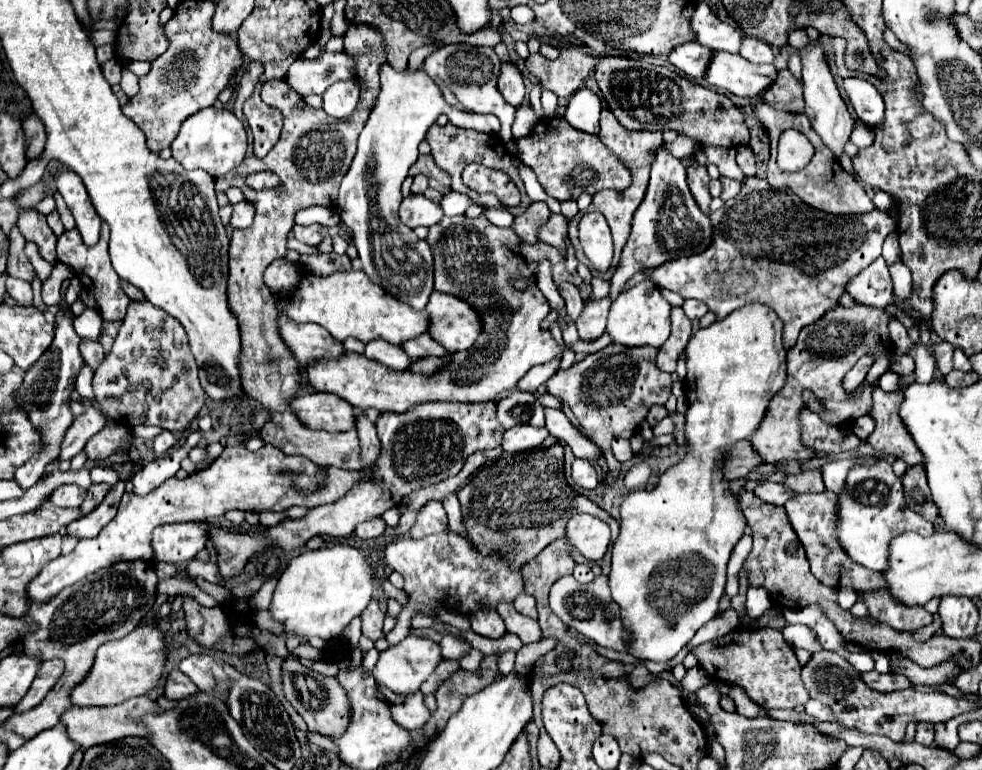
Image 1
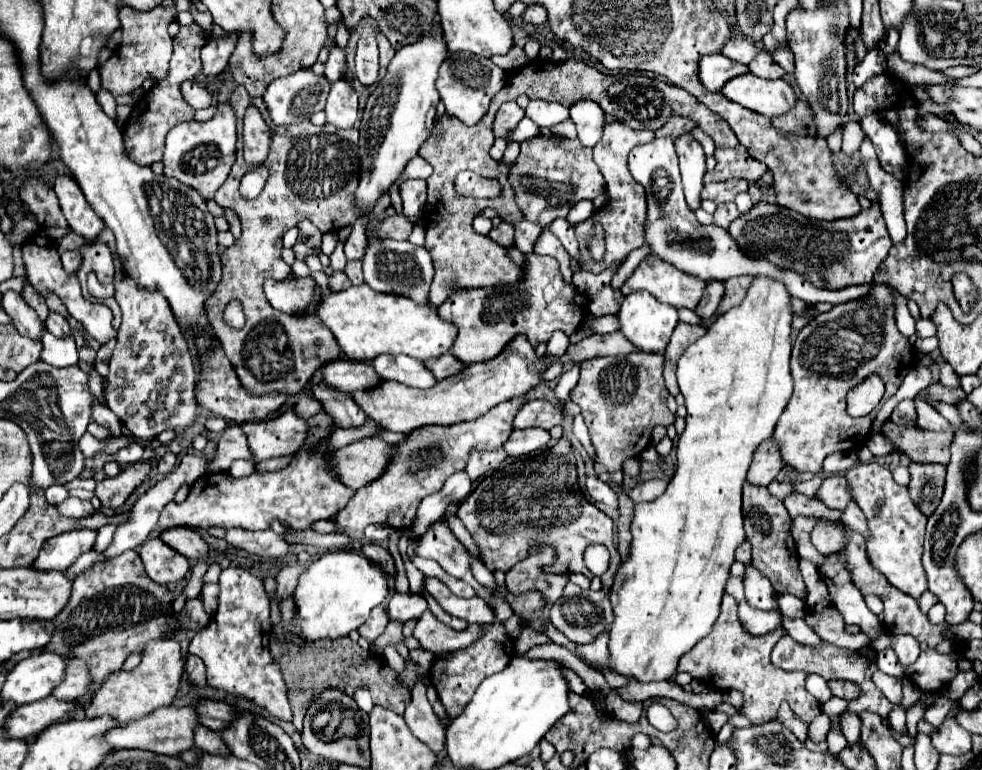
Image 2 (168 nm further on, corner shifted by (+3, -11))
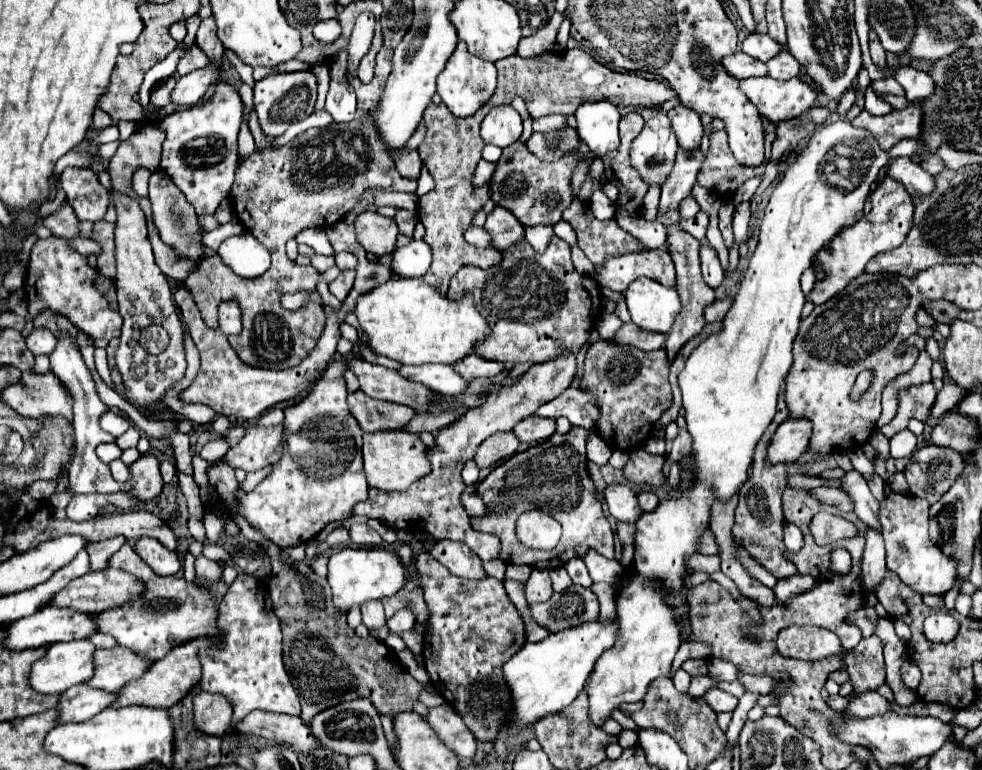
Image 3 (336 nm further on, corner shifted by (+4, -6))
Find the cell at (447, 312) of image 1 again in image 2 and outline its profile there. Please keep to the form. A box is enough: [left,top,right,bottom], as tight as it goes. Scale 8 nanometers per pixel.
[438,253,588,365]

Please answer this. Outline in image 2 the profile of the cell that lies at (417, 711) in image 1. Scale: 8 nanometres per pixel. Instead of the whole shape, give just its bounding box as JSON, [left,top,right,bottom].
[404,681,446,753]

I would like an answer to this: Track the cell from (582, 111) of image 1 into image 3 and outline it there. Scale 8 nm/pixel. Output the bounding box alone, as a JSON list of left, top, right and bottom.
[577,102,619,156]

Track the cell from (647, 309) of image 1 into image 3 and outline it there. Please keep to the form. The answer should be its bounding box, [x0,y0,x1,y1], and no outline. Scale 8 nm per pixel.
[625,278,681,334]

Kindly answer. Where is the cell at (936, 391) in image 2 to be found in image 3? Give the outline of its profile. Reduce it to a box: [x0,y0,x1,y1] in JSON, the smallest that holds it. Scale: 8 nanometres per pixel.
[881,382,937,438]

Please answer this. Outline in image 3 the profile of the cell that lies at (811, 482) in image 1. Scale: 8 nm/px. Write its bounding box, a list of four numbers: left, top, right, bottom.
[841,470,877,526]

